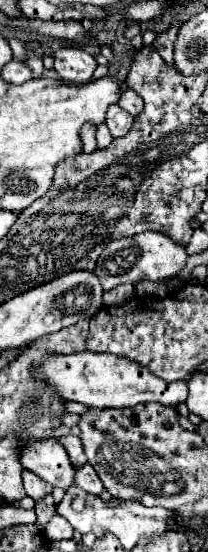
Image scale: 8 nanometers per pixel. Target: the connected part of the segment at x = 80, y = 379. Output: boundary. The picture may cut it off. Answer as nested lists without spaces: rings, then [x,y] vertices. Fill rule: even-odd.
[[[79,352],[67,356],[53,356],[41,362],[35,370],[35,378],[43,378],[47,384],[55,386],[57,392],[69,402],[81,402],[93,408],[127,408],[145,402],[159,402],[163,406],[179,406],[187,400],[187,382],[163,382],[149,368],[139,362],[129,362],[115,354]]]

